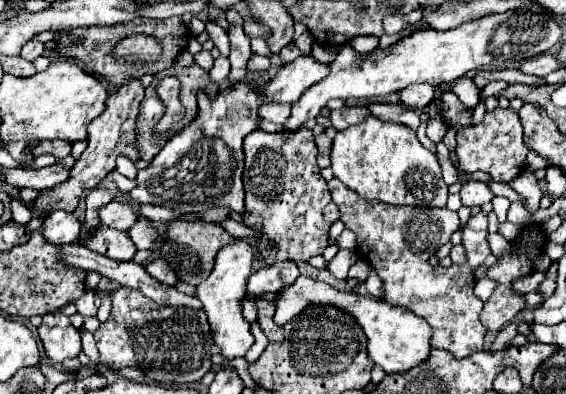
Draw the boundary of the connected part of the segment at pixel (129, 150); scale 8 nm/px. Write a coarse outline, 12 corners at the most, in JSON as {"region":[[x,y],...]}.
{"region":[[130,79],[88,129],[72,177],[44,189],[34,215],[72,213],[114,171],[118,155],[141,160],[134,121],[144,97]]}

